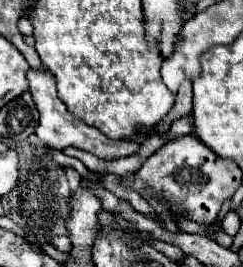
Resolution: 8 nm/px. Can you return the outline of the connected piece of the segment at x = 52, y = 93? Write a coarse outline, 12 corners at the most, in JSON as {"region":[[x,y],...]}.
{"region":[[29,71],[41,113],[35,133],[53,149],[71,147],[109,161],[141,141],[115,141],[73,119],[49,71]]}

